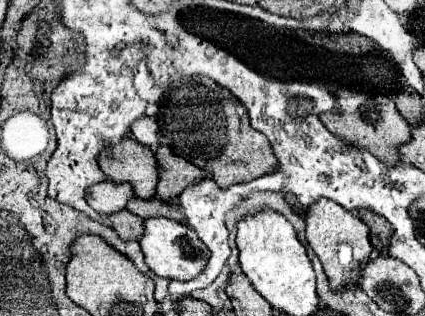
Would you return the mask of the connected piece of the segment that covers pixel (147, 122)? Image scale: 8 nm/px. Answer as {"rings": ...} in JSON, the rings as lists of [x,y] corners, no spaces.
{"rings":[[[143,117],[131,123],[131,137],[137,139],[143,145],[149,145],[153,149],[159,147],[159,125],[155,123],[153,117]]]}

